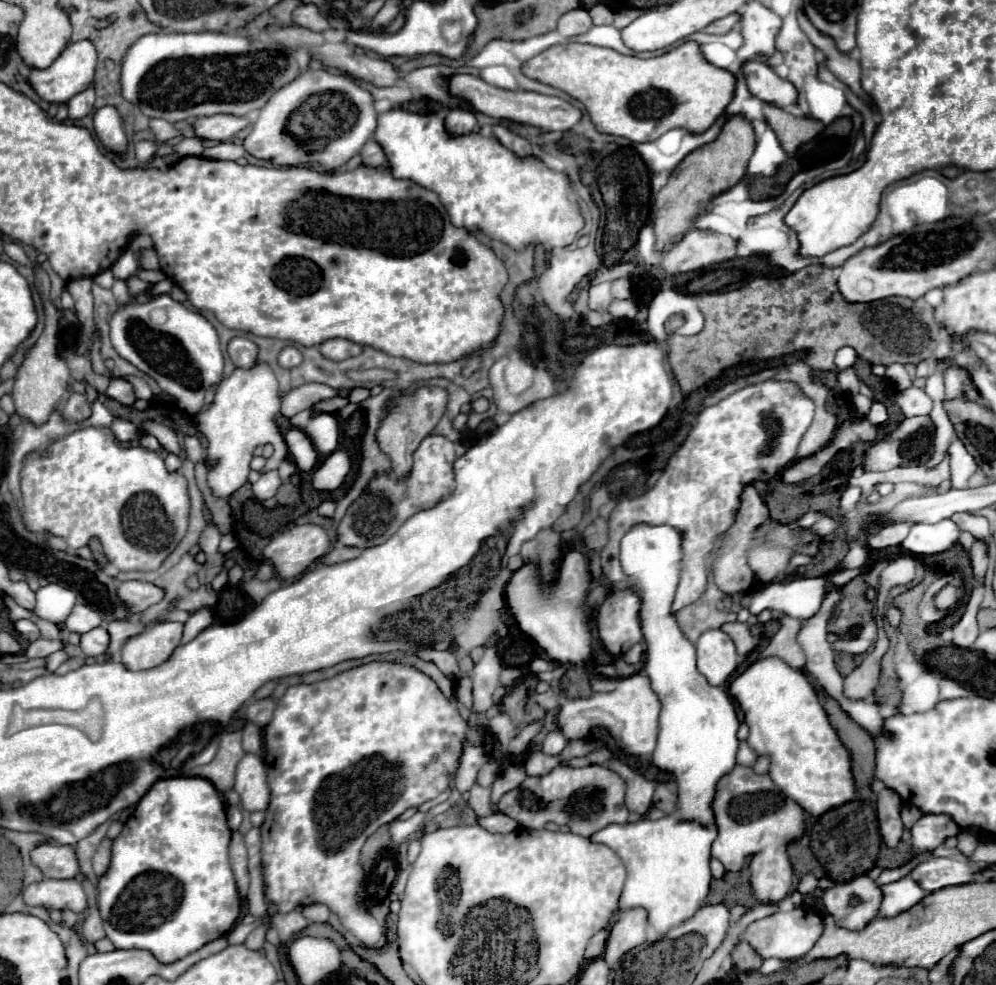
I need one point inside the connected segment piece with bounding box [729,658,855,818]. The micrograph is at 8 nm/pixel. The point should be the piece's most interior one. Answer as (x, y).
(787, 722)

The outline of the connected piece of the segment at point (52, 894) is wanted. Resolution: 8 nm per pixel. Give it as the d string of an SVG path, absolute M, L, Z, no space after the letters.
M75 878L71 880L41 880L35 882L31 886L25 888L23 892L23 900L29 906L45 906L45 908L57 908L57 910L73 910L73 912L83 912L87 908L87 894L81 886L81 882L77 882Z

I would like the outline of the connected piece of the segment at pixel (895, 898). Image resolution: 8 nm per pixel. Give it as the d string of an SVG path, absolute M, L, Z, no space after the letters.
M903 878L891 884L881 886L883 890L883 904L881 904L881 914L885 914L887 918L895 918L897 914L909 910L909 906L915 906L917 902L921 902L921 898L925 898L925 890L921 890L921 886L917 886L917 882L913 882L913 878Z

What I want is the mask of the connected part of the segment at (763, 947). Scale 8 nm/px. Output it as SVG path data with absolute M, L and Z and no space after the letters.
M795 908L791 912L777 912L775 916L767 916L763 920L755 920L747 926L743 932L743 940L747 940L755 952L759 952L761 958L781 958L781 960L791 960L791 958L801 958L805 956L821 938L823 934L823 920L819 914L815 914L809 908Z

